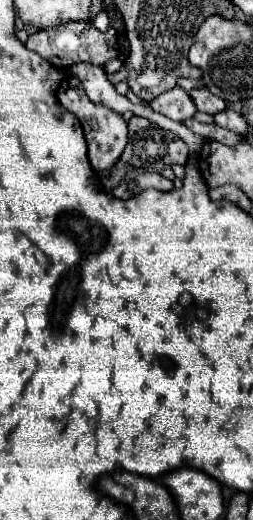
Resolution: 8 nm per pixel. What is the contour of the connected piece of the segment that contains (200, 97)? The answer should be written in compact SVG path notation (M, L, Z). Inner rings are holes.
M202 88L202 90L190 90L190 96L192 96L192 100L194 100L194 104L196 104L196 108L200 112L218 114L218 112L226 110L224 100L218 98L218 96L214 96L214 94L210 94L206 88Z

